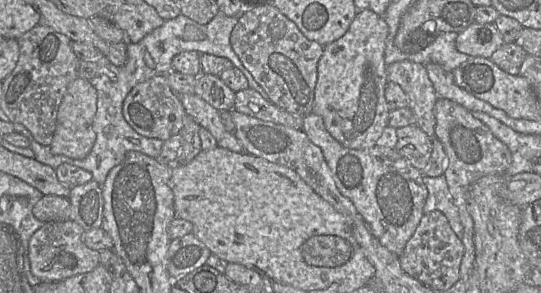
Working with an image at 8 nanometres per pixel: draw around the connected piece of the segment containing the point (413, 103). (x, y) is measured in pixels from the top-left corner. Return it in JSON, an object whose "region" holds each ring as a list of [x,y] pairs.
{"region":[[[405,59],[388,65],[386,74],[388,82],[398,84],[406,93],[408,107],[414,114],[416,125],[434,139],[434,106],[437,96],[425,66]]]}

